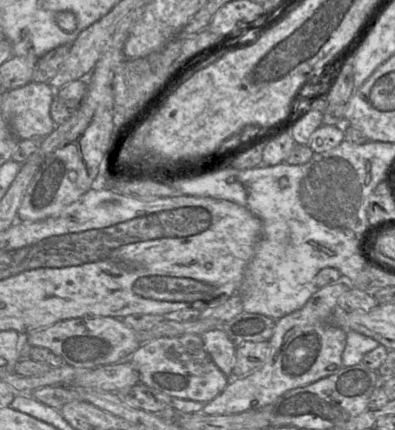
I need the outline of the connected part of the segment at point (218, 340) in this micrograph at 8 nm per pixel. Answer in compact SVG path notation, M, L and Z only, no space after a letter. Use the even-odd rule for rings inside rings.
M220 328L206 331L201 337L205 350L209 353L217 367L229 378L229 380L234 378L232 377L232 370L236 360L236 345Z

